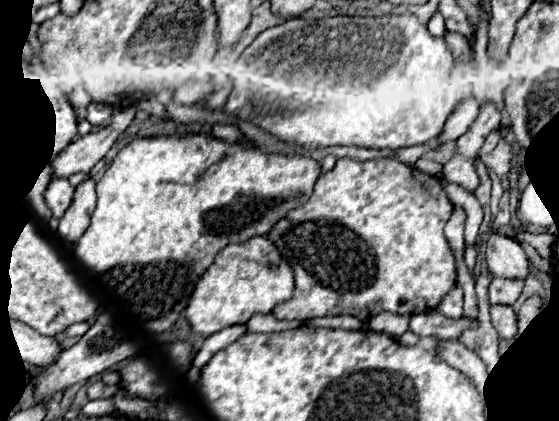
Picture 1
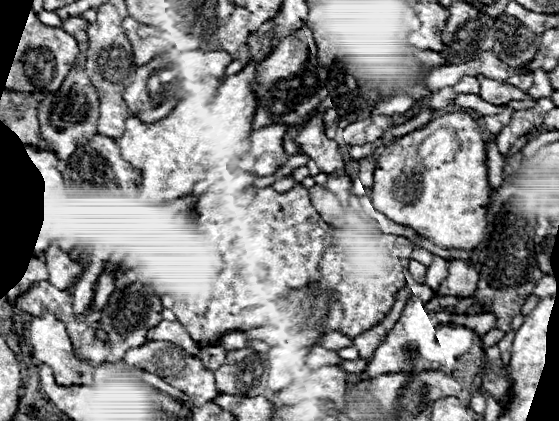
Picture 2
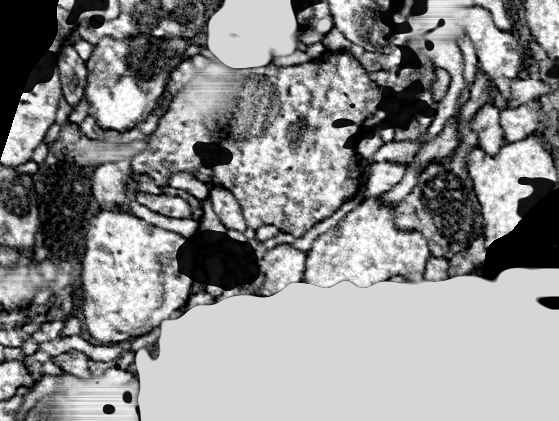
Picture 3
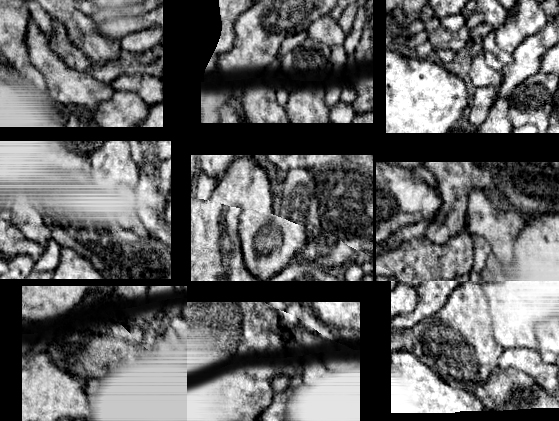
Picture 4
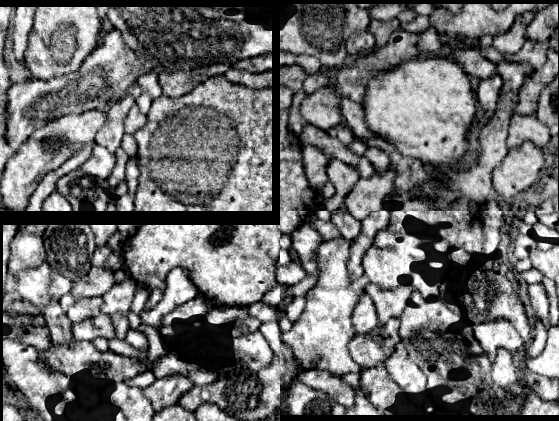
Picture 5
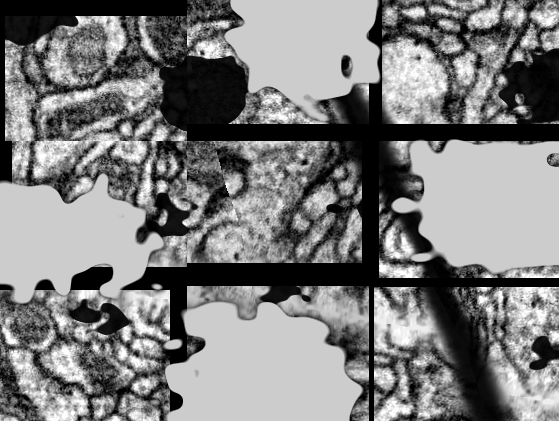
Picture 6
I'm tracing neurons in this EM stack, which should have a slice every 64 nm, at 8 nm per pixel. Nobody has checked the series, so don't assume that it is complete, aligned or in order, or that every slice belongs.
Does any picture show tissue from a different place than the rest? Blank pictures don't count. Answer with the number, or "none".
1

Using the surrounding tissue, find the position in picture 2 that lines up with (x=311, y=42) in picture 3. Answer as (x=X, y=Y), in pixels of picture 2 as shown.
(x=234, y=349)

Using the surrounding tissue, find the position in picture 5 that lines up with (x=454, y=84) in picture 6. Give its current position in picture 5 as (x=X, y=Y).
(x=482, y=109)

